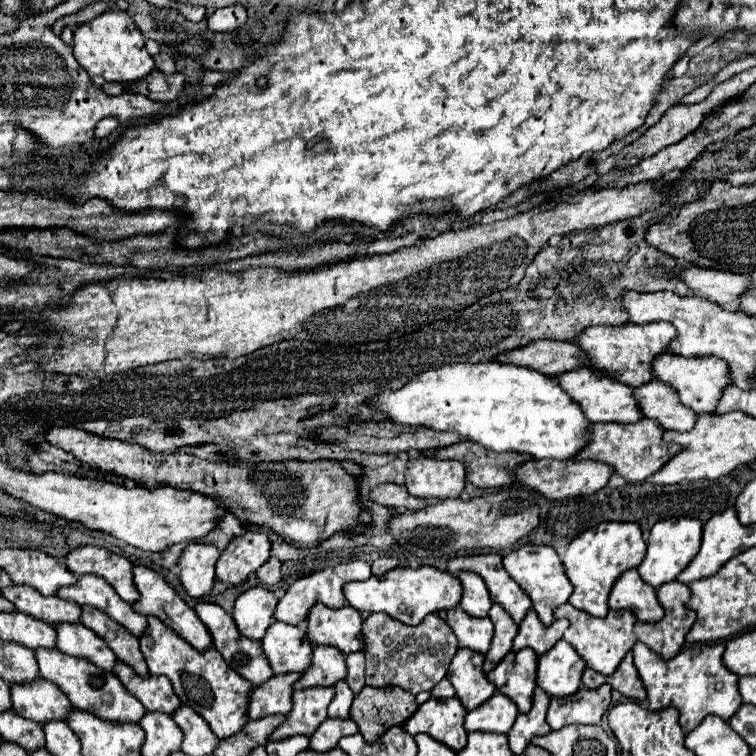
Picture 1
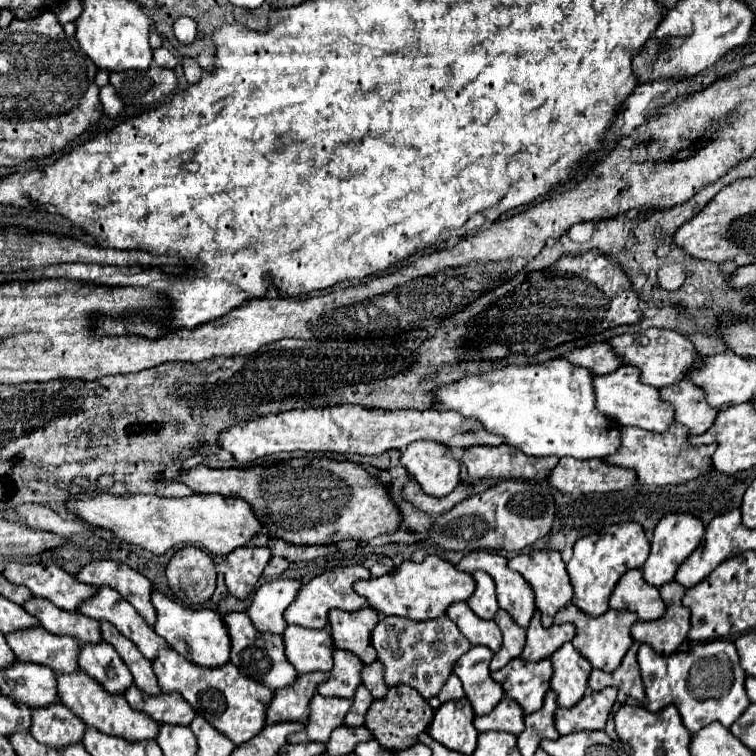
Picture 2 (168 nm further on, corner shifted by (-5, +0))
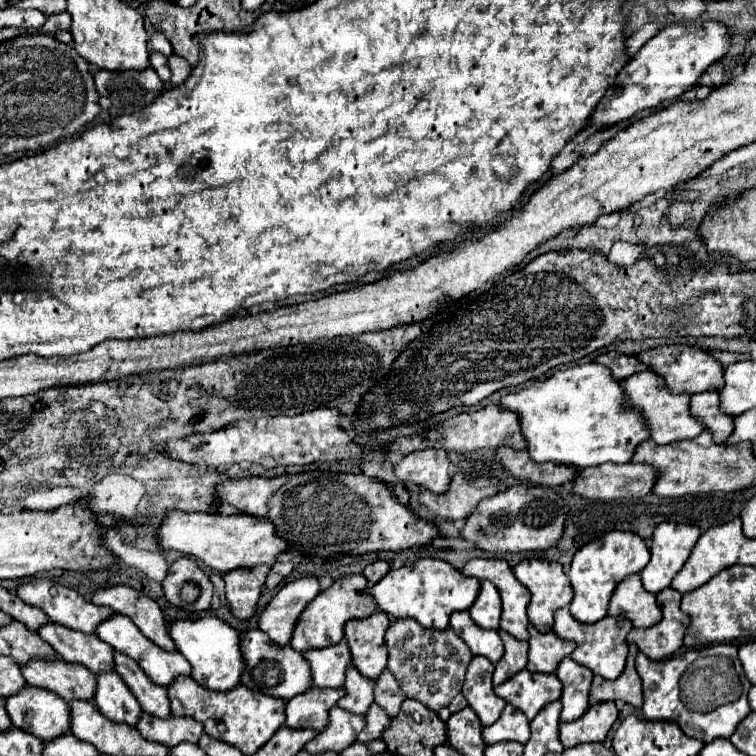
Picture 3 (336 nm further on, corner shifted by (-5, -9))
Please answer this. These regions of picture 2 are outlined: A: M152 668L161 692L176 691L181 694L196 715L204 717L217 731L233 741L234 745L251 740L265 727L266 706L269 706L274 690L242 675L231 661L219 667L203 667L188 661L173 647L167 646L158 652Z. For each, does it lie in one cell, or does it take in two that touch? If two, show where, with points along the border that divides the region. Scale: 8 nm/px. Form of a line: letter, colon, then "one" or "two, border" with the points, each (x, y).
A: one

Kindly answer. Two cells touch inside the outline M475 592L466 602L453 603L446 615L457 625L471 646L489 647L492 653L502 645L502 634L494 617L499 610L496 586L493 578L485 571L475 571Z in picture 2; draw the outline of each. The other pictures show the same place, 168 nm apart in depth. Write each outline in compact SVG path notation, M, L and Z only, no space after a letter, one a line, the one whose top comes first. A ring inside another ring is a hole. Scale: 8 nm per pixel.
M481 570L473 572L472 577L476 583L475 592L466 601L467 605L477 617L494 620L495 614L497 614L500 607L493 578Z
M466 602L453 603L446 615L457 625L471 646L489 647L493 654L501 647L502 634L495 620L477 617Z

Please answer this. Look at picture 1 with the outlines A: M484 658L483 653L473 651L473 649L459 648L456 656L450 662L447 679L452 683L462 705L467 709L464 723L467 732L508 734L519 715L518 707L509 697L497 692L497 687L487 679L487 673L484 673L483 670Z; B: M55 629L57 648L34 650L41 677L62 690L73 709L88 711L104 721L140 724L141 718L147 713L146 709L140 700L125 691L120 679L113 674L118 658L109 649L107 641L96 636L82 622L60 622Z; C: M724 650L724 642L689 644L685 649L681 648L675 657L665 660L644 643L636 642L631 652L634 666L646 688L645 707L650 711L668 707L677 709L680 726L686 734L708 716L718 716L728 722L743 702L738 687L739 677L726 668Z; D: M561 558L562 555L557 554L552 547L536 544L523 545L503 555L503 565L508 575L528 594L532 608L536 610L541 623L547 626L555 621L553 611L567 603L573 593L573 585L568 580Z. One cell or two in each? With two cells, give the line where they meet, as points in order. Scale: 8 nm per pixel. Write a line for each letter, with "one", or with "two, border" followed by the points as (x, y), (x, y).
A: two, border (497, 692), (482, 702), (467, 712)
B: two, border (57, 647), (66, 654), (86, 658), (99, 668), (112, 673)
C: one
D: one

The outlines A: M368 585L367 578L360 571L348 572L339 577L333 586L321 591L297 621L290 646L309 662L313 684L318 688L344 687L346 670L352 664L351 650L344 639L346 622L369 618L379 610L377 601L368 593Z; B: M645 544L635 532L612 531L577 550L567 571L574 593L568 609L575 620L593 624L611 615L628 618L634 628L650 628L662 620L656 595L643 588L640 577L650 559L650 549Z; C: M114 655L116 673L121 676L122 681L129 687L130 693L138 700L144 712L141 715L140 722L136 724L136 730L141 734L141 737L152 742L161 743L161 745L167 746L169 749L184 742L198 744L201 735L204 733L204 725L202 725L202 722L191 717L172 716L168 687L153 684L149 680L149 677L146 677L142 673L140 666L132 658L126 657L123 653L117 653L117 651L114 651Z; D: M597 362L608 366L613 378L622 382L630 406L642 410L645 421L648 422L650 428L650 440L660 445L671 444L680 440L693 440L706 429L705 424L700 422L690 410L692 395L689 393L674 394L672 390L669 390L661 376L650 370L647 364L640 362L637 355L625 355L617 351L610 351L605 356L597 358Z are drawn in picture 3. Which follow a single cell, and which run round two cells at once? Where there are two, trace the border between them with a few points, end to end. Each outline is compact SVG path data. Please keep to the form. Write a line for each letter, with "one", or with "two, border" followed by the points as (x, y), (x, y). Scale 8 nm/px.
A: two, border (343, 639), (332, 645), (308, 649), (302, 653)
B: two, border (639, 574), (632, 573), (626, 576), (612, 590), (608, 601), (608, 614)
C: two, border (144, 713), (150, 713), (153, 716), (162, 718), (172, 716)
D: two, border (649, 370), (645, 369), (634, 373), (621, 381)

